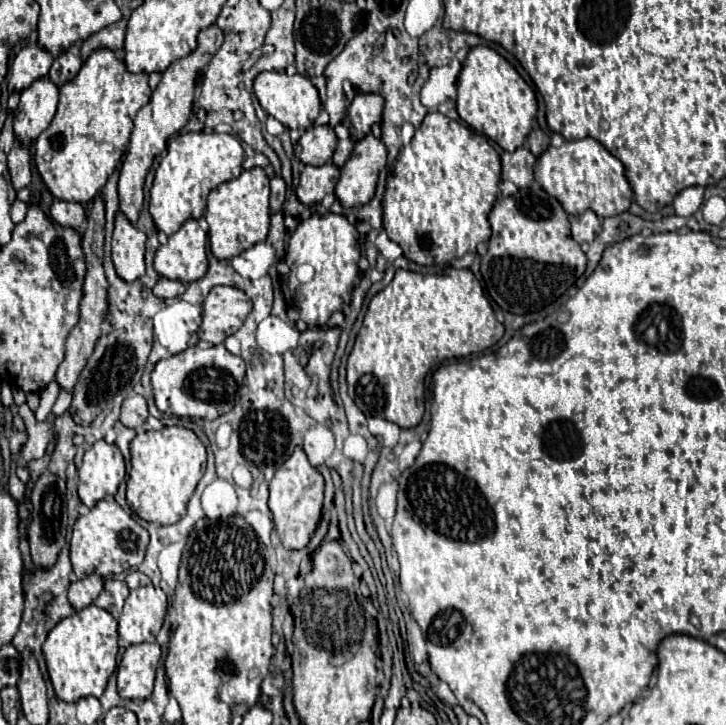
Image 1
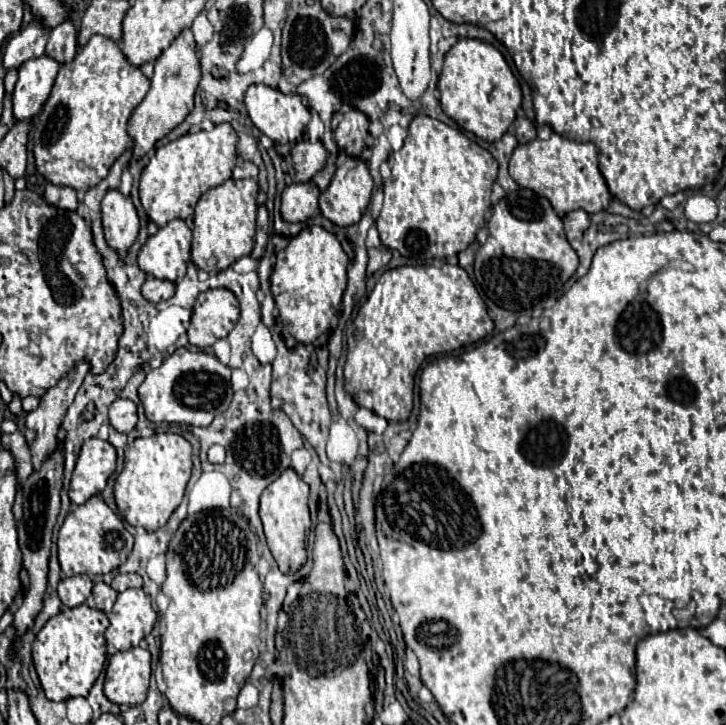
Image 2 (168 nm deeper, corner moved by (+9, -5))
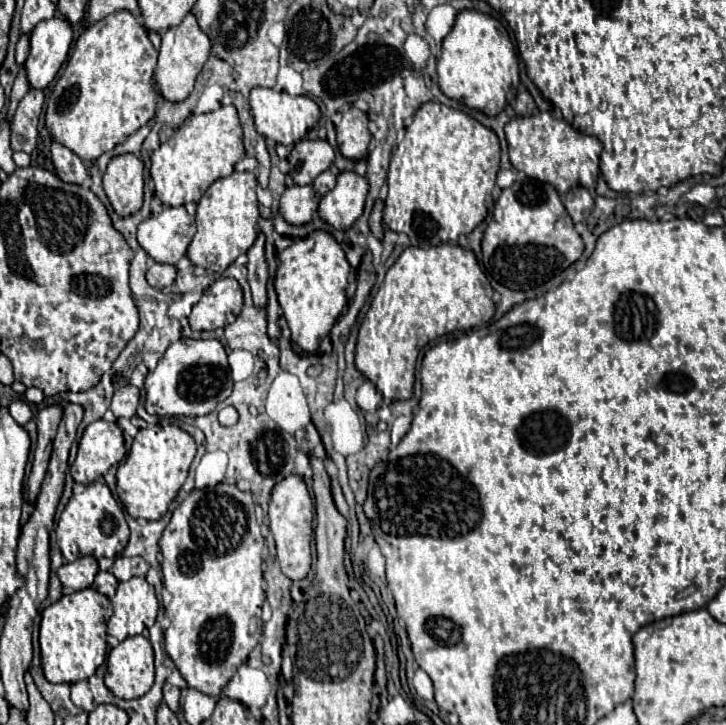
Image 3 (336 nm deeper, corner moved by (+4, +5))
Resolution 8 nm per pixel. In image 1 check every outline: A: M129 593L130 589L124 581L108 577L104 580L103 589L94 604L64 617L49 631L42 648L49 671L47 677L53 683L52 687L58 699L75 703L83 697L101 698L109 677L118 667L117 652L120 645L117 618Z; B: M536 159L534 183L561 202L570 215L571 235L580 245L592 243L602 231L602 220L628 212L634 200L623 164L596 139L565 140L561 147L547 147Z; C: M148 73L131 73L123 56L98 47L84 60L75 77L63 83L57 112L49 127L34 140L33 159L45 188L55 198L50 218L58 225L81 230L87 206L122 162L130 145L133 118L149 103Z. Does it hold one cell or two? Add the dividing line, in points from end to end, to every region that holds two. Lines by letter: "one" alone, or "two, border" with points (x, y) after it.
A: two, border (93, 604), (104, 608), (116, 619)
B: two, border (570, 216), (589, 208), (601, 220)
C: two, border (55, 199), (80, 201), (86, 207)

